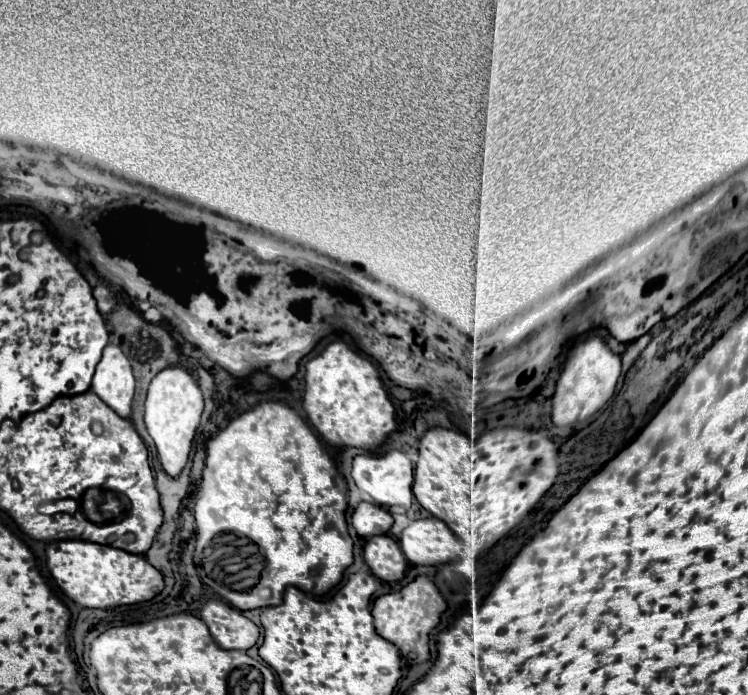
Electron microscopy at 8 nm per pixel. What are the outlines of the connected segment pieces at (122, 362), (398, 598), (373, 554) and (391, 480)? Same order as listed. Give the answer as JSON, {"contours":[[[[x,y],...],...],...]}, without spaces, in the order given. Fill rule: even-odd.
{"contours":[[[[114,344],[104,348],[102,360],[96,366],[92,392],[98,394],[118,416],[128,418],[134,398],[134,376],[128,358]]],[[[418,576],[414,582],[404,586],[400,592],[384,594],[376,598],[372,606],[372,616],[374,616],[374,626],[376,626],[378,636],[392,642],[408,662],[422,664],[430,660],[428,634],[440,622],[440,614],[444,610],[446,610],[446,602],[440,596],[434,582],[426,576]]],[[[372,536],[364,546],[364,560],[382,582],[402,580],[408,566],[398,542],[390,536]]],[[[390,450],[386,454],[358,454],[352,462],[352,478],[356,486],[368,492],[374,498],[374,502],[380,506],[386,506],[386,508],[402,506],[406,510],[412,506],[414,470],[408,456],[398,450]]]]}

